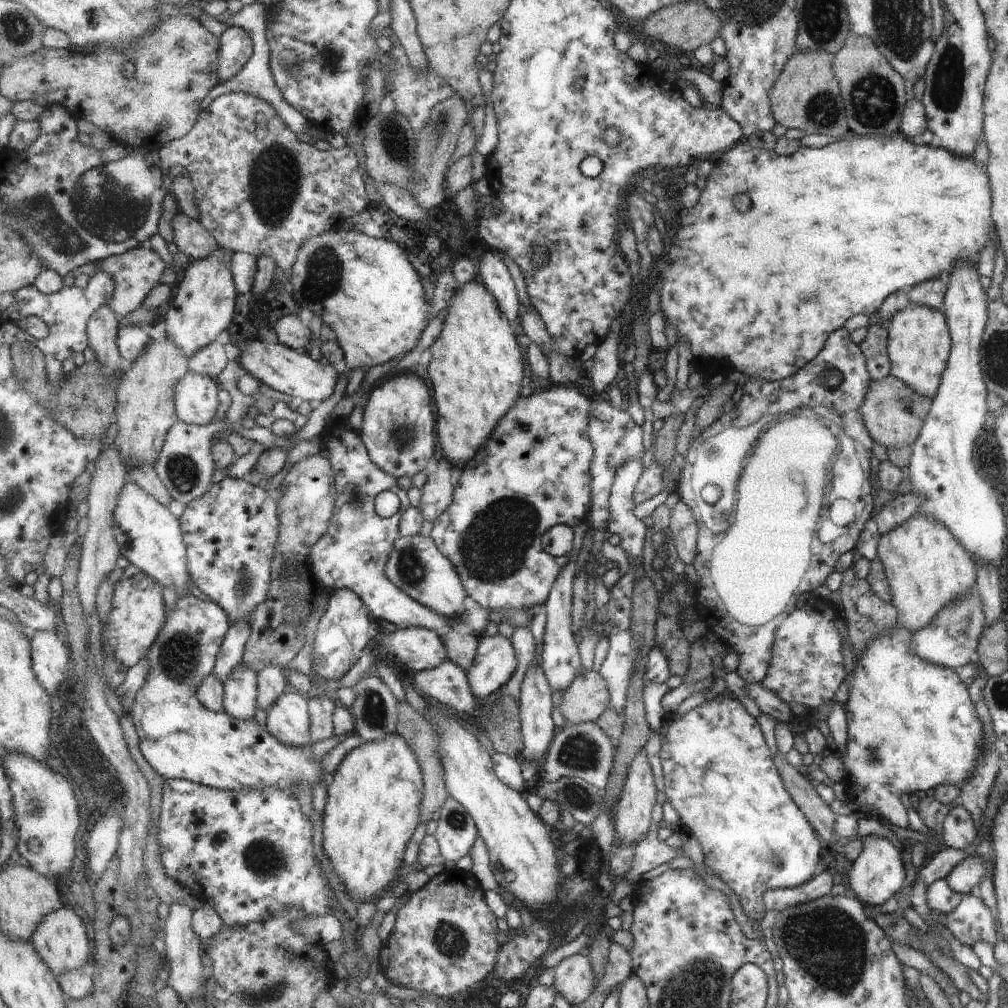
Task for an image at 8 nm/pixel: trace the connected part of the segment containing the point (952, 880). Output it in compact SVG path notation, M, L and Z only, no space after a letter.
M965 857L951 868L945 878L945 884L957 894L967 894L975 888L987 872L987 862L983 858Z

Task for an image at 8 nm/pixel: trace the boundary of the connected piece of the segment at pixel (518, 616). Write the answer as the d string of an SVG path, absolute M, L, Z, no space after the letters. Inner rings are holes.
M337 422L337 424L325 426L319 436L324 442L324 448L328 452L327 458L333 465L333 470L336 471L336 490L339 492L334 515L330 522L331 526L329 527L329 532L313 546L309 558L313 572L315 572L315 576L317 576L317 580L319 580L321 584L325 584L325 586L332 591L343 588L351 589L365 602L370 608L370 613L377 619L384 619L401 628L411 628L411 626L415 626L415 628L427 628L438 632L448 628L456 628L484 637L485 628L489 628L491 622L495 622L495 624L505 622L505 624L512 626L513 629L527 628L530 626L534 616L531 614L530 608L492 611L483 608L483 606L479 604L469 602L463 616L459 618L447 618L447 616L441 616L441 614L437 614L435 610L431 610L431 608L419 604L417 600L413 600L409 594L403 592L400 587L395 586L395 584L389 580L386 566L389 555L393 552L397 540L401 538L401 519L404 517L407 509L411 507L407 492L403 490L403 488L399 488L397 479L393 475L386 473L385 470L381 470L381 467L377 466L376 462L373 462L365 446L364 439L361 438L360 433L357 433L349 422L341 422L341 424ZM385 490L394 492L400 499L400 507L397 513L388 518L382 518L375 512L375 498L377 498L377 494L381 494L381 492L385 492Z

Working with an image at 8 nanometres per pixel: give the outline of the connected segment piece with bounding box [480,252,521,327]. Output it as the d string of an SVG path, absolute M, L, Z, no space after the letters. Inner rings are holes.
M483 252L480 258L480 275L489 292L495 296L504 311L505 318L518 327L521 302L515 288L515 280L503 259L493 252Z

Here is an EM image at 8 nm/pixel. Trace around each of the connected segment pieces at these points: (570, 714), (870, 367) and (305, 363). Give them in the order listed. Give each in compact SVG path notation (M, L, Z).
M584 671L565 691L560 713L566 724L596 722L609 709L611 695L600 671Z
M871 324L867 326L864 339L857 344L871 380L881 380L889 374L890 364L886 342L887 331L879 324Z
M237 339L231 342L235 343L239 351L234 361L251 376L258 378L271 388L289 394L289 396L299 396L308 402L315 400L320 403L333 396L338 373L331 364L325 366L313 360L309 355L295 352L295 349L283 343L267 342L261 339Z

